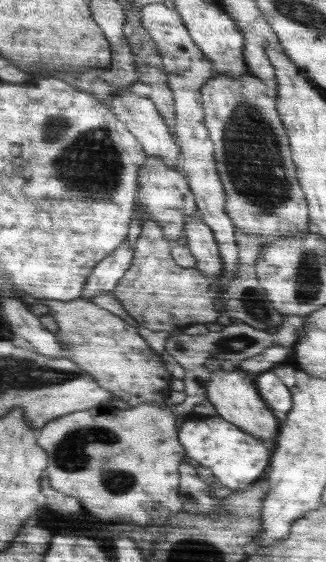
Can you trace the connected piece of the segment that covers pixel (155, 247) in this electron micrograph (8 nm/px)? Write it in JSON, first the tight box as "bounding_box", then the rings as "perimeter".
{"bounding_box":[111,217,221,332],"perimeter":[[[143,217],[131,265],[111,291],[127,315],[139,326],[154,332],[185,329],[195,323],[214,323],[221,315],[212,307],[210,283],[194,267],[177,265],[171,255],[173,246],[157,222]]]}

